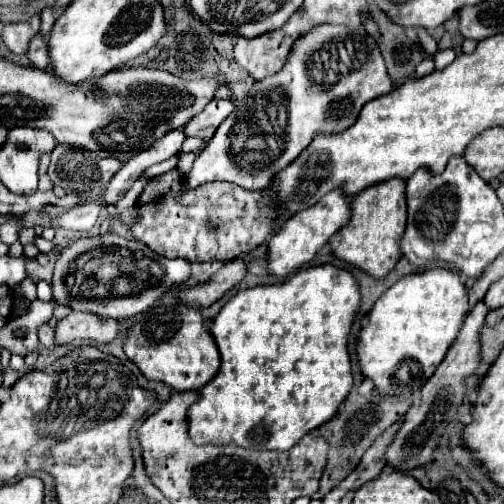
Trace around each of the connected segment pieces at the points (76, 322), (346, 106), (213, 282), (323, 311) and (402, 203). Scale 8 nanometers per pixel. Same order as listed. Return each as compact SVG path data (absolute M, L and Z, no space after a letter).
M70 312L64 320L58 322L56 326L56 344L70 344L72 340L96 340L96 342L112 342L118 332L120 332L120 320L110 320L110 318L100 318L96 314L88 314L88 312Z
M316 26L304 38L300 38L284 68L264 80L254 82L250 92L236 102L232 114L220 124L214 138L200 150L194 166L188 174L188 186L200 186L206 182L230 182L244 190L266 190L274 182L274 176L288 168L314 140L318 132L336 134L350 128L362 106L392 90L392 80L386 72L378 44L364 30L348 30L344 26Z
M236 258L226 262L208 282L198 284L194 288L176 288L180 302L184 304L200 304L200 306L210 306L216 300L220 300L228 290L232 290L248 272L248 262Z
M332 264L304 268L296 276L292 276L290 280L286 280L282 284L254 286L254 288L246 288L246 290L236 292L224 304L224 308L218 312L218 316L214 318L212 328L210 328L210 334L214 336L216 346L220 350L222 366L220 366L220 372L200 390L198 402L194 402L192 408L188 410L190 438L194 440L194 444L232 444L234 442L234 444L238 444L242 448L250 448L250 450L290 450L294 444L300 442L300 438L304 434L320 428L324 422L334 418L338 412L338 406L346 400L346 396L354 384L352 362L350 362L350 354L348 354L348 336L350 336L350 330L354 324L354 318L360 310L360 304L362 304L362 294L360 294L360 286L358 286L356 276L352 272L348 272L346 268L332 266Z
M390 178L380 184L368 186L356 198L352 200L352 218L350 222L340 230L340 234L334 234L330 240L330 246L334 254L350 262L374 278L384 278L388 272L394 270L396 262L400 260L400 238L404 234L406 226L406 198L404 198L406 180Z

